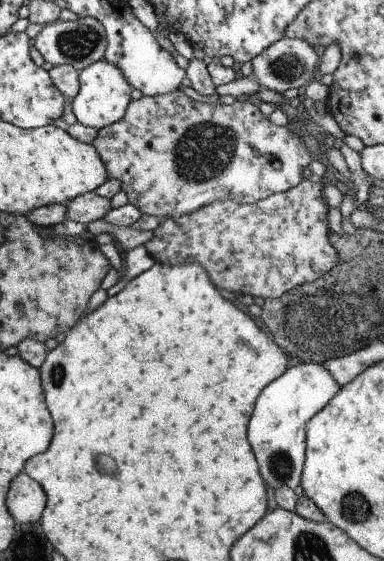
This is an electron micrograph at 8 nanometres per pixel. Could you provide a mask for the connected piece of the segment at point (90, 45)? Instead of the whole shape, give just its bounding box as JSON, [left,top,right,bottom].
[33,17,106,72]

